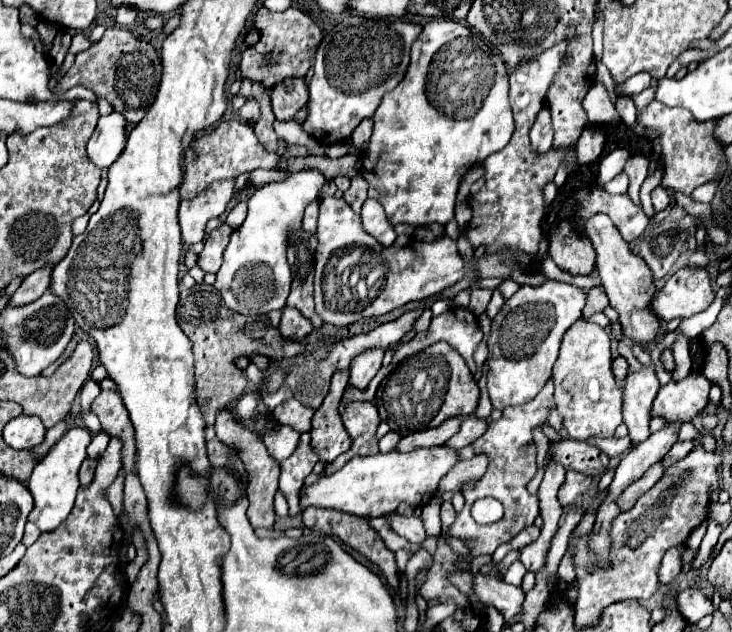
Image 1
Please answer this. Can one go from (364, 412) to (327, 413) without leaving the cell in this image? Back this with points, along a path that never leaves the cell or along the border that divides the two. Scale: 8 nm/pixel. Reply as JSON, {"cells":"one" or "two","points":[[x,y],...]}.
{"cells":"two","points":[[326,466],[332,463],[341,453],[348,451],[352,443],[351,436],[347,433],[340,414]]}

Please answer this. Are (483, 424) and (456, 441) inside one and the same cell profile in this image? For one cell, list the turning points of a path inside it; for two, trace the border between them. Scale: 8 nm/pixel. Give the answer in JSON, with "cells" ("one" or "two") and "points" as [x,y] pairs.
{"cells":"one","points":[[470,438]]}

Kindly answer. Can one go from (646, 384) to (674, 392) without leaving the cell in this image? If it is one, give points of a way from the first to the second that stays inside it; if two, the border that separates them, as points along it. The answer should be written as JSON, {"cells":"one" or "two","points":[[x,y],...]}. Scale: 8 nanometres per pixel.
{"cells":"two","points":[[651,416],[651,409],[652,404],[654,403],[654,398],[657,396],[659,389],[662,387]]}

